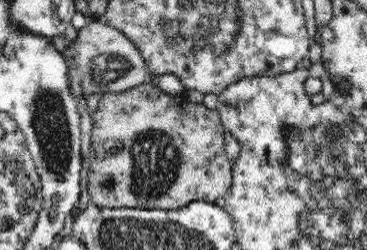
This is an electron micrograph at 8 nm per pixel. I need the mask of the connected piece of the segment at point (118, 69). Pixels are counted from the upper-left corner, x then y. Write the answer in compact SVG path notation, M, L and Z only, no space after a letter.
M89 19L87 24L79 29L79 38L75 44L71 44L69 52L71 52L71 56L67 56L67 67L69 67L67 75L71 76L71 88L75 94L87 96L87 94L91 95L91 92L97 92L97 95L108 92L123 92L149 82L145 59L141 56L137 45L133 44L133 41L130 41L119 29L113 28L102 19Z

